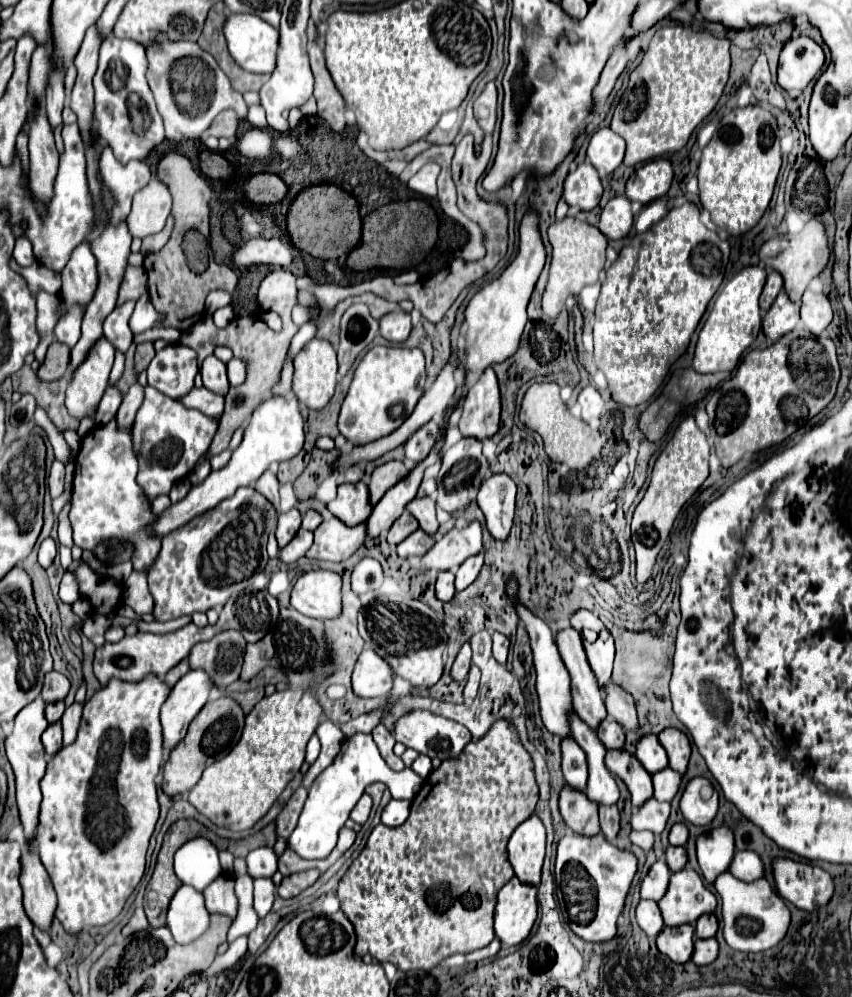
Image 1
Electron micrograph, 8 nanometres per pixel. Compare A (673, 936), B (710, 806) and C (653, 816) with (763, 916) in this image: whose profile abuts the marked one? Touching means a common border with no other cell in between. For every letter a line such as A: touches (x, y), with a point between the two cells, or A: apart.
A: apart
B: apart
C: apart

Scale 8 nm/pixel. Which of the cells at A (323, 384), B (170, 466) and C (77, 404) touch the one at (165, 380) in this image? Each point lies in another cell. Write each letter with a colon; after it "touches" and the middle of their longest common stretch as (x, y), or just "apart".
A: apart
B: touches (162, 393)
C: apart

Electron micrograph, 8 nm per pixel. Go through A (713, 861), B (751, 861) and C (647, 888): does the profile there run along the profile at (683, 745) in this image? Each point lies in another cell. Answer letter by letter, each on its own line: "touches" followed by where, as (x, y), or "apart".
A: apart
B: apart
C: apart

